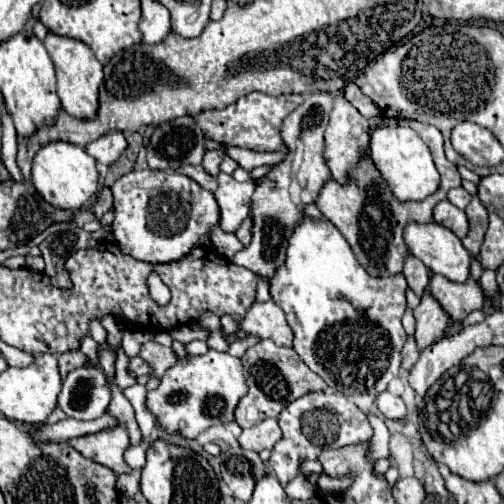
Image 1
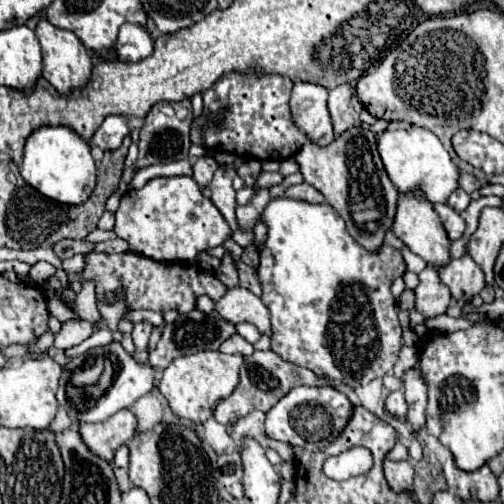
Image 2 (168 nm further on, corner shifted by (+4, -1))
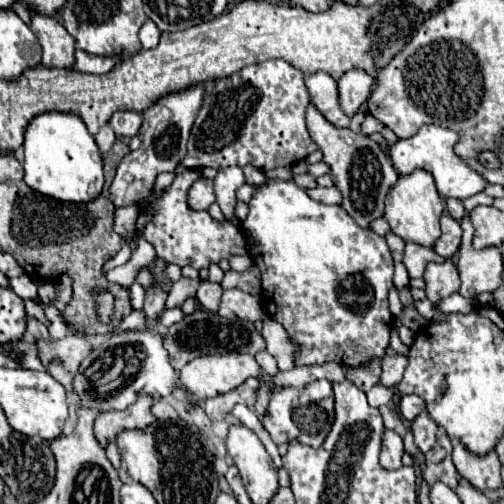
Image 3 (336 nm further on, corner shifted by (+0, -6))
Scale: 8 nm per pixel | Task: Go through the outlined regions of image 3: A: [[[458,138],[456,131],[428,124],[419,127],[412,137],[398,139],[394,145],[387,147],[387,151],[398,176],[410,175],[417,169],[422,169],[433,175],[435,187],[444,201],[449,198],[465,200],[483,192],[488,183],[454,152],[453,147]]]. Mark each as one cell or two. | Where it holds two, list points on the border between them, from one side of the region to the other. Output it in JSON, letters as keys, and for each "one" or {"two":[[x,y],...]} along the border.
{"A":"one"}

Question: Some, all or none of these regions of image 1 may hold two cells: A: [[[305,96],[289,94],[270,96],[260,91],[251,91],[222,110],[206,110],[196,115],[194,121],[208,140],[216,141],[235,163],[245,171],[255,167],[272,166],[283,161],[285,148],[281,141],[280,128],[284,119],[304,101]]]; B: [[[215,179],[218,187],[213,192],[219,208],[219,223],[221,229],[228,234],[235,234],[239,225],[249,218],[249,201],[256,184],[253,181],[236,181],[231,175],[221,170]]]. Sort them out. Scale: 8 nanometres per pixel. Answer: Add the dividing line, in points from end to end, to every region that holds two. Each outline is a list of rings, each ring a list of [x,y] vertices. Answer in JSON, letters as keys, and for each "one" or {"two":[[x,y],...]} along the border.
{"A":{"two":[[225,148],[235,146],[257,152],[281,151],[283,153]]},"B":"one"}

